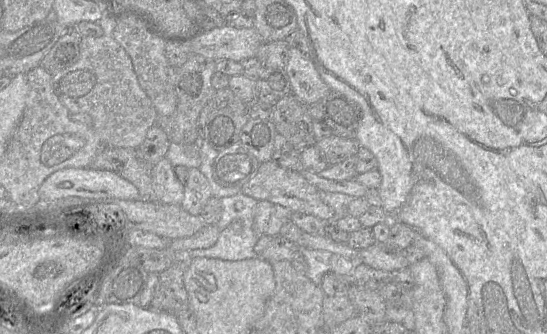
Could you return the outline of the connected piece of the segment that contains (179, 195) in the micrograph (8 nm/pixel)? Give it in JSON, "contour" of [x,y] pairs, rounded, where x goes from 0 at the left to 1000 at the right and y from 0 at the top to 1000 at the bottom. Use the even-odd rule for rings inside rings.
{"contour":[[[303,470],[278,497],[278,560],[285,602],[302,611],[333,611],[336,557],[327,545],[318,500]]]}

